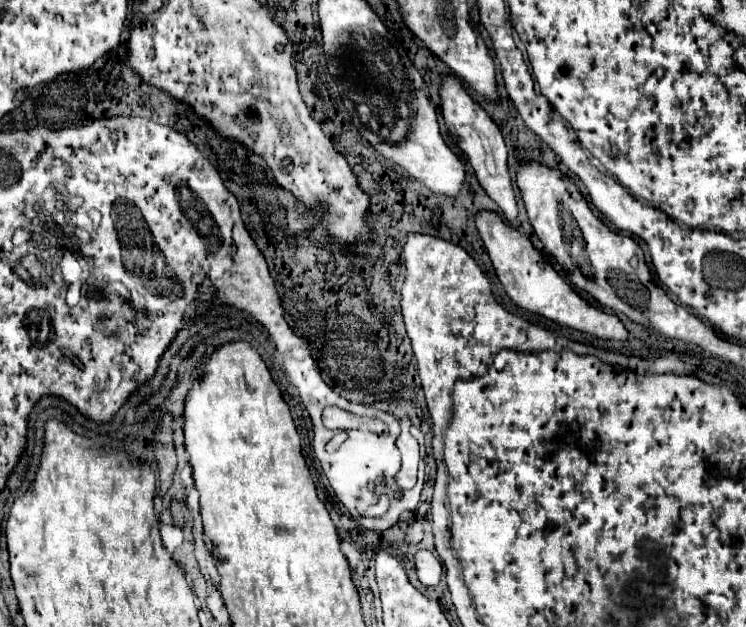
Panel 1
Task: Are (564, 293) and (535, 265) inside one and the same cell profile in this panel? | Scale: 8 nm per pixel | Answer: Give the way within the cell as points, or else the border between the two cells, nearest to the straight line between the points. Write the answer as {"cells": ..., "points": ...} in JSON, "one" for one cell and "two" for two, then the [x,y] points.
{"cells":"one","points":[[543,286]]}

